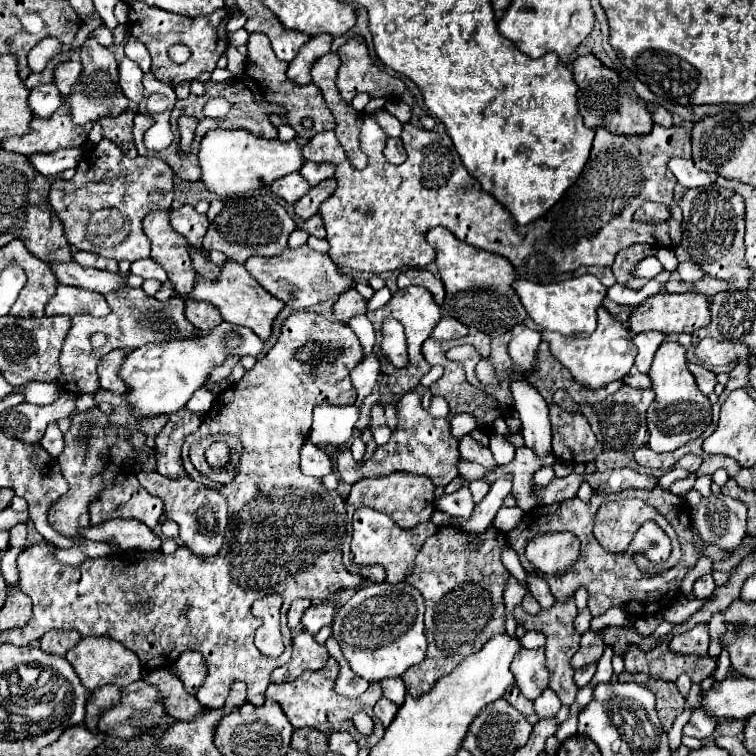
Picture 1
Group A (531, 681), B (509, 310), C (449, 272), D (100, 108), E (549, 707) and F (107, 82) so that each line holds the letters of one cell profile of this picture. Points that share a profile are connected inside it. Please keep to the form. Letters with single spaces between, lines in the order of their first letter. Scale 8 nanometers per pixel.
A
B C
D F
E

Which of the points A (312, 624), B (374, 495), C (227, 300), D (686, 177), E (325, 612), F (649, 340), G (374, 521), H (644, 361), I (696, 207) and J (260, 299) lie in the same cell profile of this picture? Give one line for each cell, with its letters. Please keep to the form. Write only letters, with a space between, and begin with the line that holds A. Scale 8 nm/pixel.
A E
B
C J
D
F H
G
I

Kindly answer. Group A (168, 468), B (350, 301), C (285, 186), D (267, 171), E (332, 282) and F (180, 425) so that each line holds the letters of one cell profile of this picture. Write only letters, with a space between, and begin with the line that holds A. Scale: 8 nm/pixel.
A F
B
C
D
E

